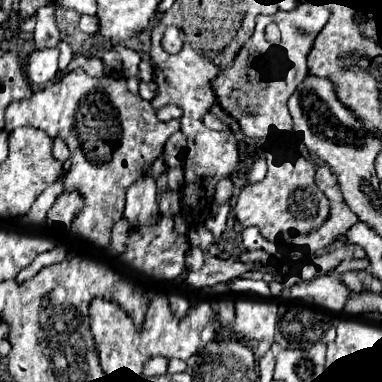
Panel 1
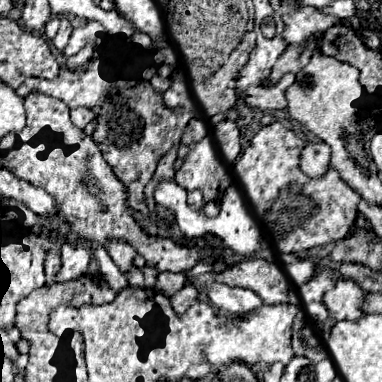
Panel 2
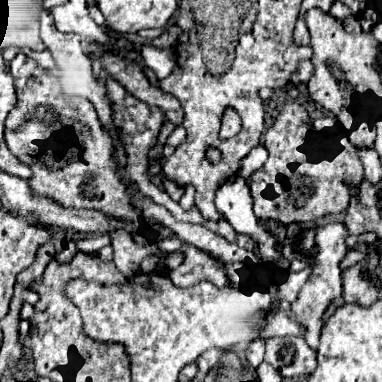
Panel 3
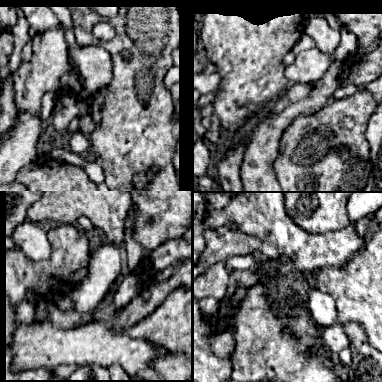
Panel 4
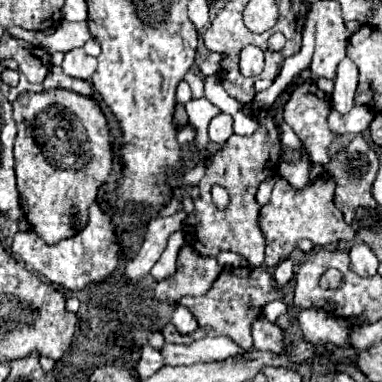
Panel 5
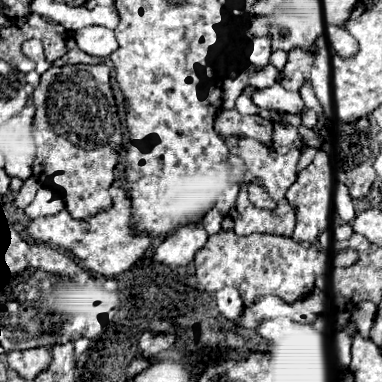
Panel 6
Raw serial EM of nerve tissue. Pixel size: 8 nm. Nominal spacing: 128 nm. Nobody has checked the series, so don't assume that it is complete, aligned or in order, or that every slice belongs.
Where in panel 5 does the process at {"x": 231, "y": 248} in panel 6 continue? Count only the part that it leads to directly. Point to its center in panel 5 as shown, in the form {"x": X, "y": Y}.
{"x": 224, "y": 310}

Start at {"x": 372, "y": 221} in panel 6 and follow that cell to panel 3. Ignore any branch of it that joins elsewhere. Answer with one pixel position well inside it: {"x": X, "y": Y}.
{"x": 326, "y": 279}

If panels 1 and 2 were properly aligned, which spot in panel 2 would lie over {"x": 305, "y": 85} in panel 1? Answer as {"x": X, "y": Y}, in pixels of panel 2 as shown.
{"x": 302, "y": 75}

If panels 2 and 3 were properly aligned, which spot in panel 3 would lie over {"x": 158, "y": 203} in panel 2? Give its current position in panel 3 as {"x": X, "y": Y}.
{"x": 147, "y": 181}

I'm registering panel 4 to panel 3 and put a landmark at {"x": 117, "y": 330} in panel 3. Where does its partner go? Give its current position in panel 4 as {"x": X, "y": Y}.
{"x": 255, "y": 363}

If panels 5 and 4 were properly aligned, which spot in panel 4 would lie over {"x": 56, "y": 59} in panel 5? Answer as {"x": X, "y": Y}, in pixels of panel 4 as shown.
{"x": 332, "y": 62}

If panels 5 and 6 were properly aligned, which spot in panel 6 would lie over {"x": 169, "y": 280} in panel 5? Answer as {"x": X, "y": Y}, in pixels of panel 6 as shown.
{"x": 204, "y": 255}

